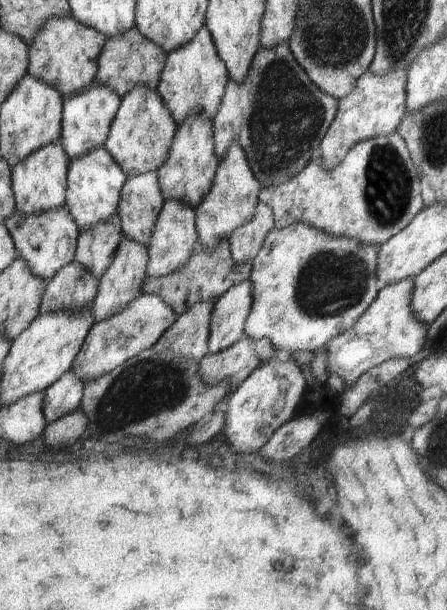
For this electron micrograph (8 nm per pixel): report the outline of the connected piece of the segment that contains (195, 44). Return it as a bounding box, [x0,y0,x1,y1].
[157,24,229,125]

